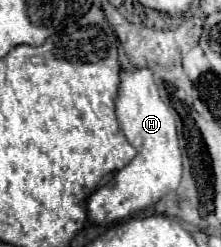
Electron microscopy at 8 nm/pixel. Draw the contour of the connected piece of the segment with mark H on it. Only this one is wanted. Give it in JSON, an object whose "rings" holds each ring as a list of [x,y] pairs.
{"rings":[[[121,67],[119,75],[121,77],[115,99],[115,113],[127,141],[137,149],[137,155],[129,165],[115,173],[115,179],[109,185],[99,187],[87,199],[89,219],[99,225],[109,225],[157,203],[163,195],[177,189],[181,181],[181,149],[173,109],[163,103],[159,87],[153,81],[153,73],[147,67]]]}

